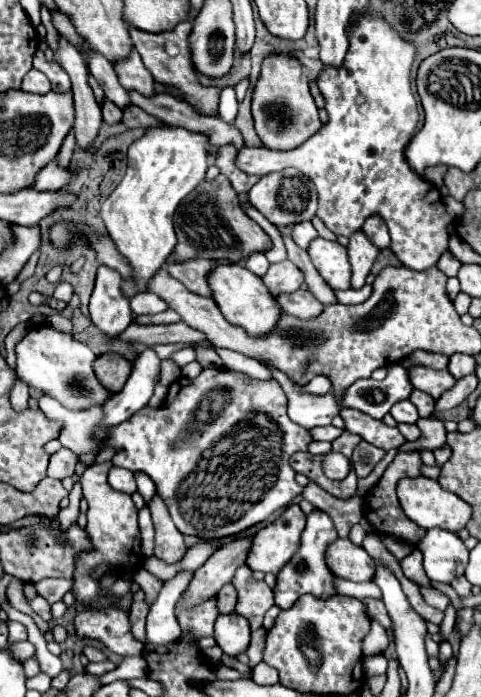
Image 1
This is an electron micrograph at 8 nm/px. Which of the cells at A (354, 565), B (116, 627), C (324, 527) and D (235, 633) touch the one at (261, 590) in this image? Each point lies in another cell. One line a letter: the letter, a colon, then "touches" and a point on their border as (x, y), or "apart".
A: apart
B: apart
C: touches (273, 595)
D: touches (245, 618)

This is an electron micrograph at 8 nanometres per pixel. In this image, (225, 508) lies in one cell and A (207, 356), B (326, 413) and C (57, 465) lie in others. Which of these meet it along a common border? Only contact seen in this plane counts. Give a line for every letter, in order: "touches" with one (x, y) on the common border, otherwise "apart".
A: touches (213, 367)
B: touches (286, 407)
C: touches (70, 449)

